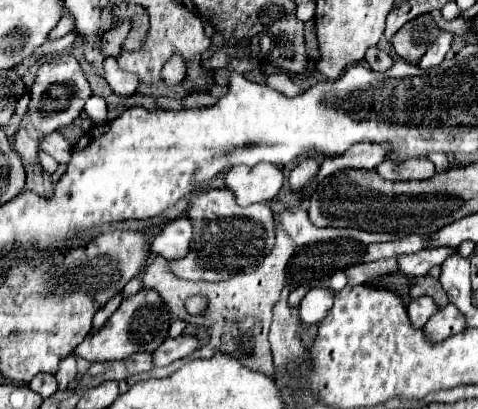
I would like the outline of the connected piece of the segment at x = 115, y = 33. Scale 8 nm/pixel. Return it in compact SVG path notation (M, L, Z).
M123 20L121 24L117 24L117 26L113 26L113 28L103 32L103 38L109 38L109 56L117 56L119 54L121 44L125 42L127 34L129 34L129 20Z

